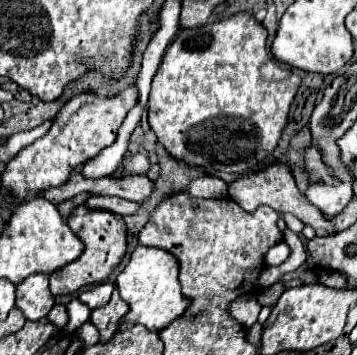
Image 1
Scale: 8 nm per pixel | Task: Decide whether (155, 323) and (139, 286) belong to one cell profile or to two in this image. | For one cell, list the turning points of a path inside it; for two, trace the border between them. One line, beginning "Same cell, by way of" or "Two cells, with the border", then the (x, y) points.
Same cell, by way of (143, 304)

